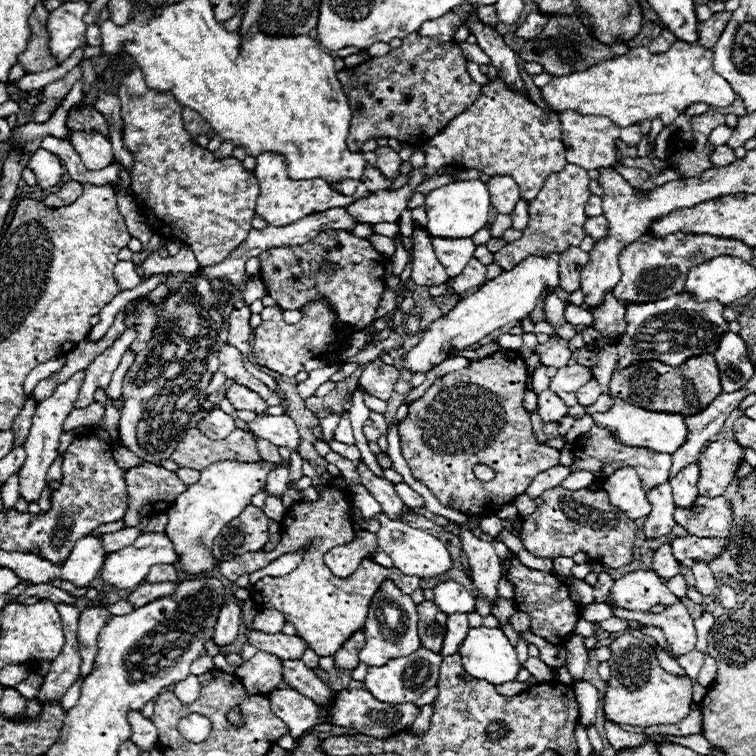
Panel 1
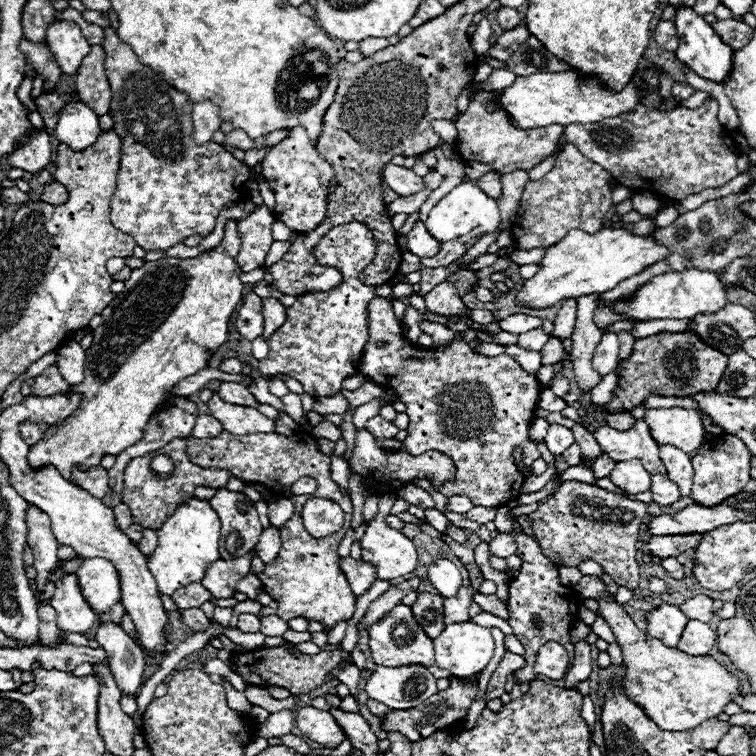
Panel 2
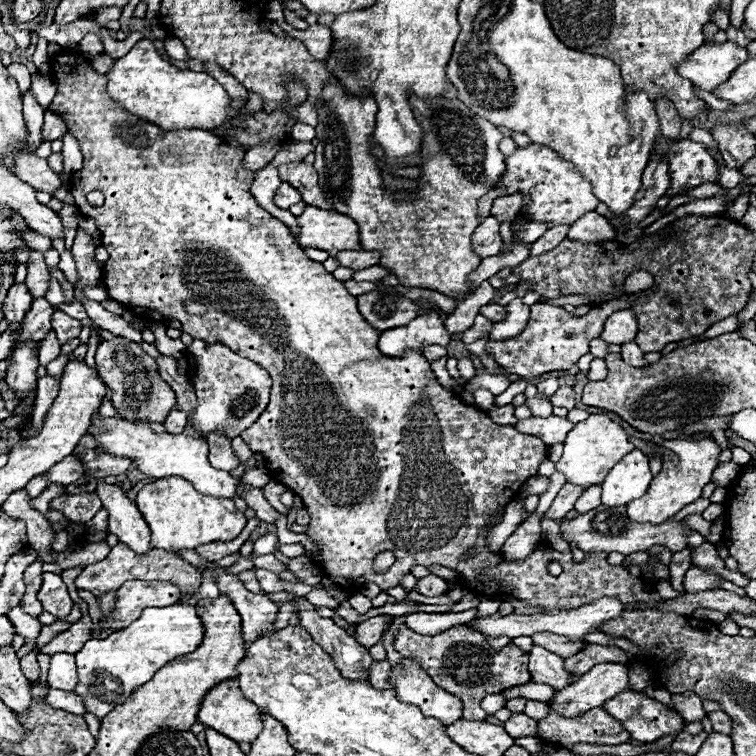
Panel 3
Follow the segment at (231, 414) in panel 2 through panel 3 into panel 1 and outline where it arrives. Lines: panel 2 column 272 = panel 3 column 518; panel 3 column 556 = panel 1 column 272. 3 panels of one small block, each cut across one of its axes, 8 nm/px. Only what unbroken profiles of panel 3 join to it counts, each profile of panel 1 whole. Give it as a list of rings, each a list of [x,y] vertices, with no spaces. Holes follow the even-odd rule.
[[[260,416],[254,422],[248,424],[250,430],[260,436],[270,440],[276,446],[286,446],[290,452],[300,448],[300,434],[290,416]]]

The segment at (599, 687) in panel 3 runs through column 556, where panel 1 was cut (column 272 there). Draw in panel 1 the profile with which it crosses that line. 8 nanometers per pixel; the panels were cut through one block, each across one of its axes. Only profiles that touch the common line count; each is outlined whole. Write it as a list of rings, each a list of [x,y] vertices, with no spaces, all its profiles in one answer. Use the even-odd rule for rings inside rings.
[[[276,688],[268,694],[268,700],[272,712],[288,726],[290,736],[294,740],[304,736],[304,732],[316,726],[318,722],[320,708],[314,704],[314,700],[310,700],[308,696],[300,694],[294,688],[284,688],[284,690]]]

